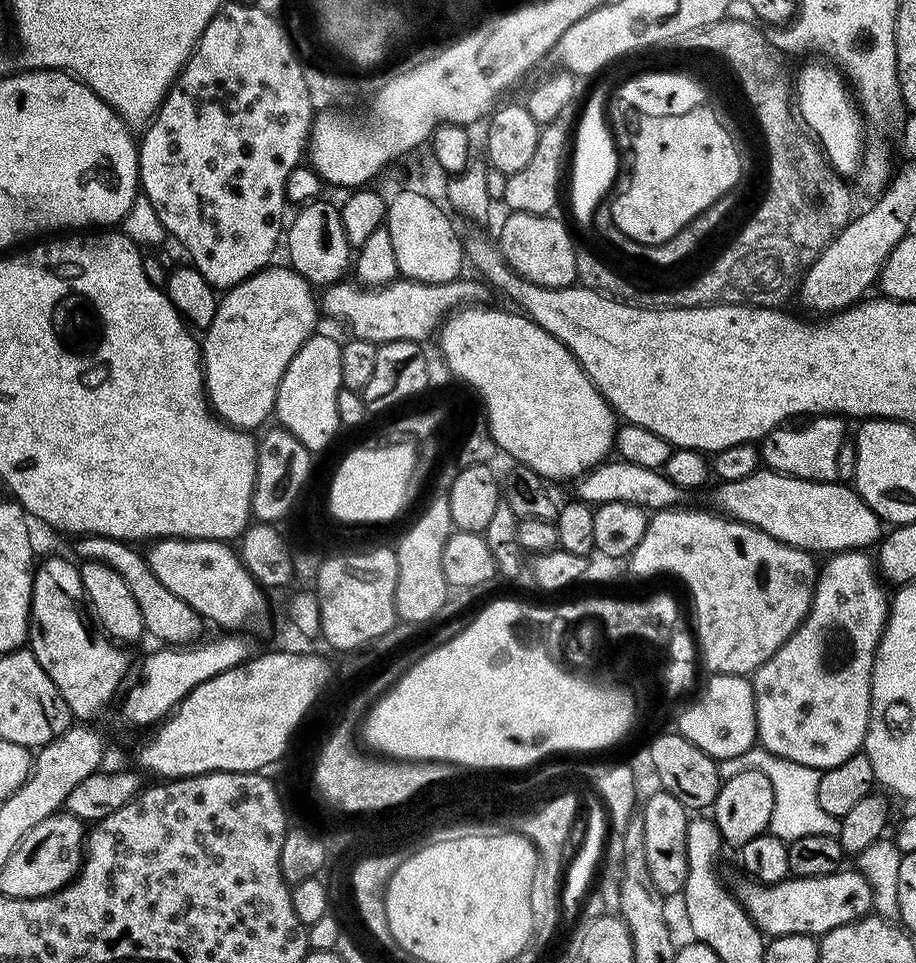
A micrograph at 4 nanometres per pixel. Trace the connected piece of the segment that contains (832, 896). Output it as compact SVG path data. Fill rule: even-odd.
M841 870L825 876L797 876L777 884L747 883L734 888L734 895L761 933L769 937L819 938L838 926L863 920L873 911L871 887L858 870Z

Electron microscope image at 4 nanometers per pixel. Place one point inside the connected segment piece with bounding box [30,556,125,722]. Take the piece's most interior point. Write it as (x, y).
(79, 658)

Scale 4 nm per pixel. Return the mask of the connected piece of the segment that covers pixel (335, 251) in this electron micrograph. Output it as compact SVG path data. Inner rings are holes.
M316 198L311 202L305 203L299 210L301 212L293 218L292 225L289 223L286 228L289 260L287 260L287 263L292 271L297 272L302 279L313 286L341 283L347 277L344 275L350 272L350 265L354 260L354 246L346 238L346 230L342 226L342 218L340 217L340 208L337 205L327 204L324 198Z

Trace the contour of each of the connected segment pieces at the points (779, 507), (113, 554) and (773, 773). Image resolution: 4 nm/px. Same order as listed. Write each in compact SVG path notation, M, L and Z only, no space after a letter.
M759 470L744 476L741 480L728 480L716 492L715 507L723 515L731 516L733 520L741 520L743 524L754 526L766 534L770 534L783 544L800 548L813 554L835 554L837 552L855 552L868 550L881 539L882 521L874 514L874 510L856 493L855 487L844 482L820 484L817 480L803 480L787 476L781 472Z
M81 536L75 542L81 561L100 560L122 574L126 586L130 586L130 594L134 594L134 602L138 602L138 610L142 610L144 628L149 637L152 635L154 639L161 640L159 643L164 646L191 646L204 636L204 617L199 616L189 604L182 602L178 594L170 594L170 590L166 590L166 586L154 578L147 559L132 549L135 547L109 536Z
M753 746L750 750L719 763L721 779L727 779L746 770L758 769L768 776L774 789L774 809L769 833L790 842L802 837L835 836L840 831L840 820L822 809L818 803L818 782L821 771L789 759L779 759L764 748Z

